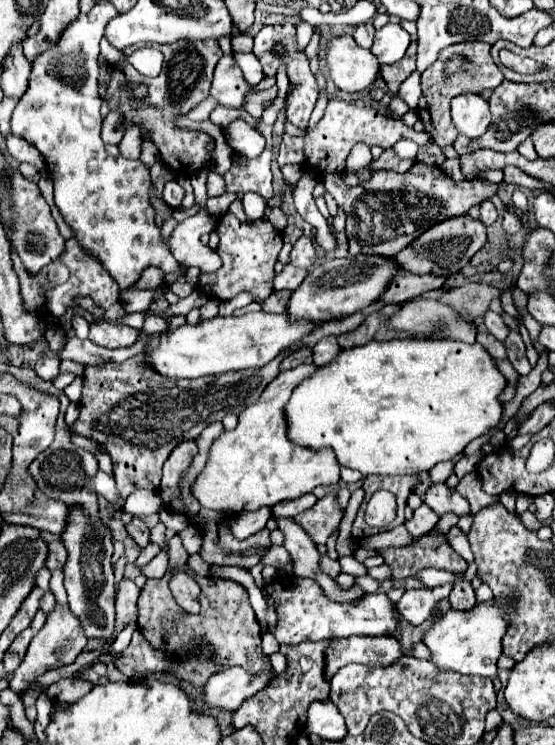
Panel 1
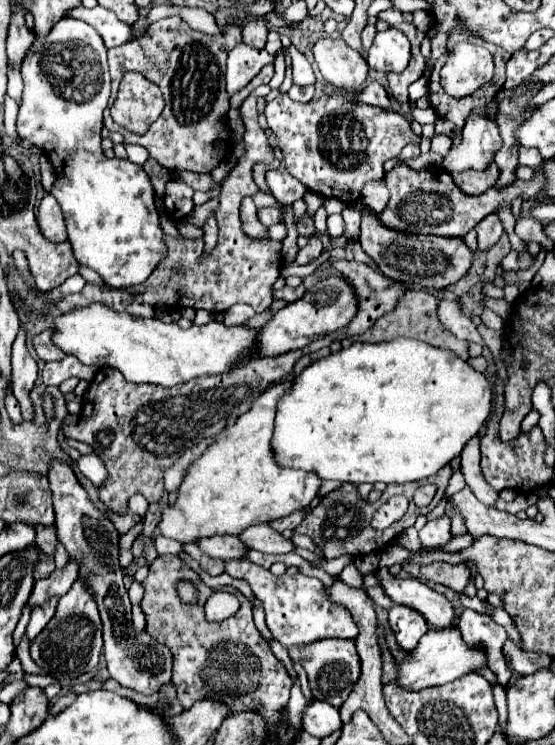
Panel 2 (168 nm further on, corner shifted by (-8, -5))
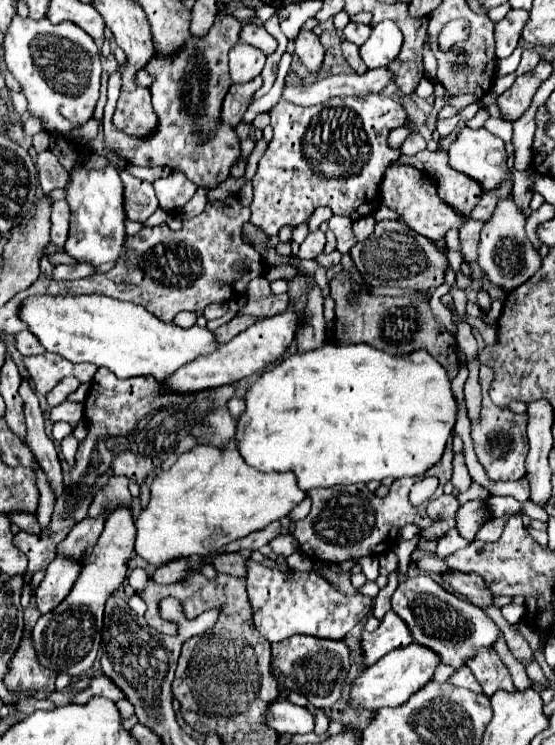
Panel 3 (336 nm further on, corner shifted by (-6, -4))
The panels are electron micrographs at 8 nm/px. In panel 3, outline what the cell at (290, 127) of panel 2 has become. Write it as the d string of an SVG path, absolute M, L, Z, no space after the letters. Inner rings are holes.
M382 94L352 98L352 102L326 102L312 108L302 108L280 100L270 110L270 126L274 128L274 138L268 144L266 154L260 158L258 170L252 178L254 200L250 204L250 222L260 226L268 236L274 236L286 224L298 226L304 222L318 206L328 206L334 214L348 216L352 220L372 214L382 202L378 184L384 176L384 170L400 156L400 148L390 148L388 134L394 128L404 126L406 118L408 114L402 104Z

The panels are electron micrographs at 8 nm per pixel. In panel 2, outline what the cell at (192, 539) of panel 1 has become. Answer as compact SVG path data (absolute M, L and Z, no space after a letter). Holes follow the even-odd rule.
M240 559L240 561L226 561L226 573L234 579L244 579L250 583L254 595L262 601L262 607L266 611L266 627L270 629L270 633L274 635L274 639L278 639L284 647L292 647L292 645L306 645L306 643L314 643L314 641L320 641L320 639L328 639L328 637L342 637L342 639L354 639L358 635L358 627L356 623L352 621L350 617L350 611L340 605L340 603L332 603L328 599L328 593L326 593L326 585L320 581L320 579L314 579L314 577L308 577L308 575L302 575L302 573L296 573L294 577L290 575L272 575L268 569L260 567L260 565L254 565L252 561L248 559Z

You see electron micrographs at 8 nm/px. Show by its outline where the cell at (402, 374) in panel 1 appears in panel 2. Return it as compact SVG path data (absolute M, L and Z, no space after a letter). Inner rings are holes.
M398 337L388 343L354 343L348 349L320 357L318 361L308 365L290 383L288 395L284 395L284 399L280 399L280 403L276 407L276 427L274 427L274 435L272 435L272 451L274 451L276 463L280 463L280 467L314 471L320 479L350 481L350 483L376 483L376 481L408 483L408 481L418 481L418 479L426 479L426 477L434 475L438 469L442 469L454 457L458 457L462 453L464 445L474 435L480 433L480 429L486 423L490 413L492 413L492 385L490 385L490 381L482 373L474 371L456 353L436 349L428 343L422 343L416 339L404 339L404 337Z

